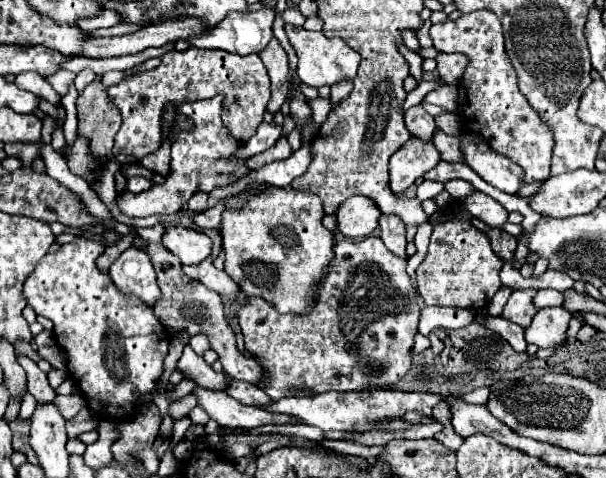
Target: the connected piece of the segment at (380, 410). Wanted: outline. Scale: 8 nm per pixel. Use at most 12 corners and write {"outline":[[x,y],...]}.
{"outline":[[399,389],[319,393],[267,403],[323,431],[431,415],[435,393]]}

